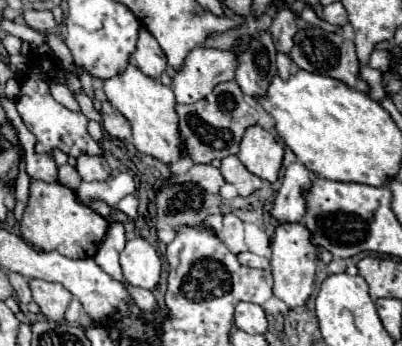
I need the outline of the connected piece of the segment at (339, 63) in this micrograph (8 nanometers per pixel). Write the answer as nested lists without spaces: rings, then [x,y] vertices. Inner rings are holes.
[[[320,27],[298,31],[296,37],[294,37],[294,47],[292,47],[290,57],[304,71],[312,71],[312,73],[318,73],[318,75],[334,77],[334,79],[338,79],[338,81],[350,85],[352,89],[362,91],[362,93],[368,93],[368,89],[370,89],[368,83],[360,77],[360,61],[356,57],[354,43],[344,39],[338,33],[330,33],[330,31],[324,31]]]

